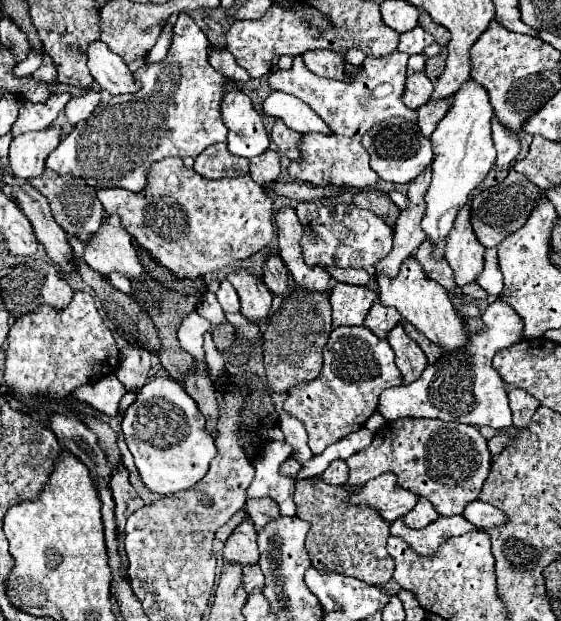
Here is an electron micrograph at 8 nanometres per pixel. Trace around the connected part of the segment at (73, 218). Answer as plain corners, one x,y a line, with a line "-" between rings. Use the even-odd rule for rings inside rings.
46,169
40,177
28,179
28,183
48,199
52,217
68,235
78,237
82,243
86,243
88,237
84,237
84,235
94,235
102,227
102,223
104,223
102,205
96,197
96,189
86,185
84,179
72,177
72,175
58,175
56,171

